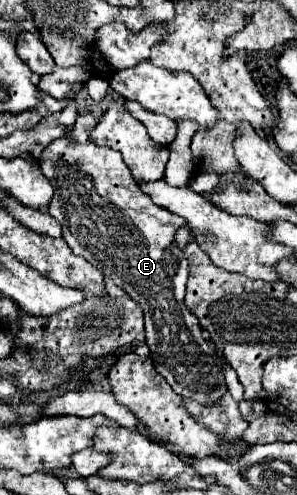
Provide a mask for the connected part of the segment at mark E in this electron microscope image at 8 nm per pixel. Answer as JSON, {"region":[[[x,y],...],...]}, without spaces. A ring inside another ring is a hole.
{"region":[[[101,115],[79,117],[73,137],[69,139],[61,137],[41,153],[39,159],[41,171],[55,187],[55,197],[47,213],[51,213],[61,223],[63,239],[67,241],[67,245],[75,255],[81,255],[87,261],[91,261],[93,267],[97,267],[115,285],[123,287],[129,293],[129,297],[133,297],[143,307],[145,343],[151,351],[155,369],[165,377],[165,381],[173,387],[173,391],[181,397],[195,399],[197,403],[219,403],[219,399],[227,393],[221,359],[217,355],[217,349],[207,339],[203,339],[199,321],[195,319],[195,315],[191,315],[191,311],[187,311],[183,301],[189,269],[183,251],[179,251],[175,245],[175,231],[187,221],[163,207],[157,207],[151,201],[151,197],[141,193],[119,153],[105,147],[97,147],[89,139],[99,119]]]}

